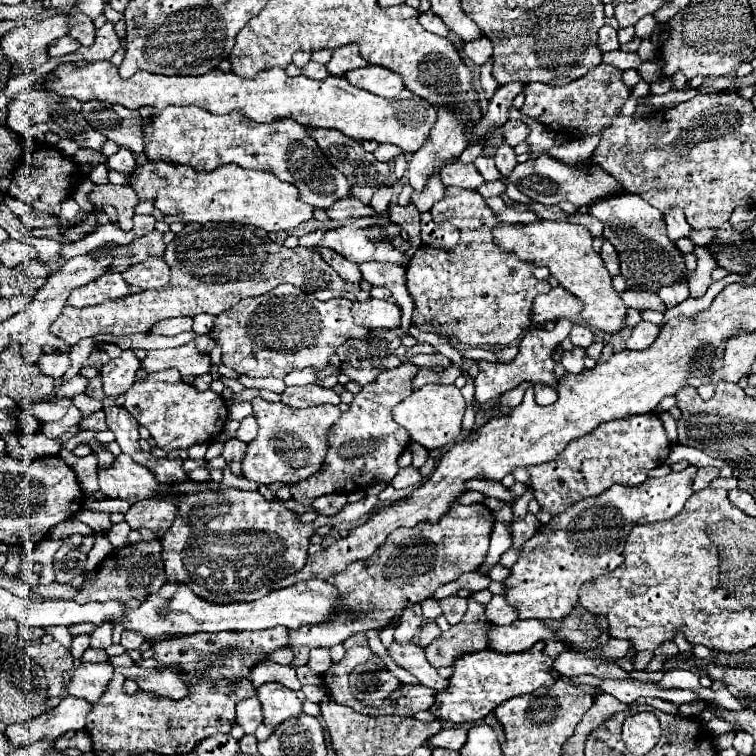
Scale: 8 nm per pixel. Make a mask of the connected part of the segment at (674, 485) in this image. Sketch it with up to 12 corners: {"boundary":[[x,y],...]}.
{"boundary":[[697,467],[571,505],[503,581],[519,619],[567,617],[625,561],[635,525],[675,517]]}

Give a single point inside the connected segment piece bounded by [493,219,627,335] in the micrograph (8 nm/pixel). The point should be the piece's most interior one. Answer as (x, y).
(565, 248)

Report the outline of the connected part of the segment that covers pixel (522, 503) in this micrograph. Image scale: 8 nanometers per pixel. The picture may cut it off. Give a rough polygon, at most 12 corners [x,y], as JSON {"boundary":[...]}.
{"boundary":[[533,489],[513,503],[515,521],[527,515],[527,505],[533,499]]}

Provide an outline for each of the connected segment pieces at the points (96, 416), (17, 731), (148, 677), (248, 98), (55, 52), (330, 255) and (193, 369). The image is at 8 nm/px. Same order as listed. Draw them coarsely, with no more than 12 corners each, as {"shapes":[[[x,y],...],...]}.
{"shapes":[[[95,411],[79,423],[85,431],[105,431],[105,413]],[[67,695],[27,723],[7,725],[11,745],[29,747],[85,729],[91,703]],[[117,667],[143,691],[185,697],[185,683],[173,669]],[[111,61],[59,63],[43,87],[127,109],[199,105],[293,119],[415,153],[437,111],[345,77],[283,69],[123,81]],[[69,35],[51,41],[49,57],[61,57],[79,49],[81,43]],[[333,249],[319,253],[347,283],[359,283],[357,263],[339,257]],[[195,343],[149,351],[141,361],[147,373],[177,369],[181,375],[207,375],[207,351]]]}

